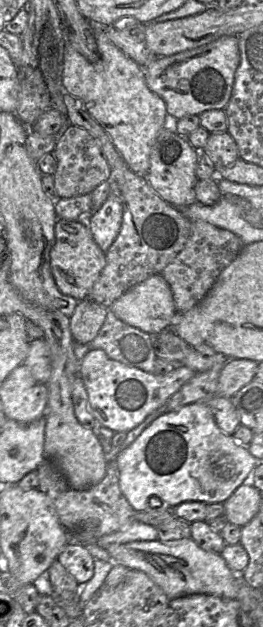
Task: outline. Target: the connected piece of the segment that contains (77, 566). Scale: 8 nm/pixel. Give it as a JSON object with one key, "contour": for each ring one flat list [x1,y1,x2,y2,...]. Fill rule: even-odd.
{"contour":[[67,543,57,560,79,584,85,584,94,574,94,558,82,543]]}

